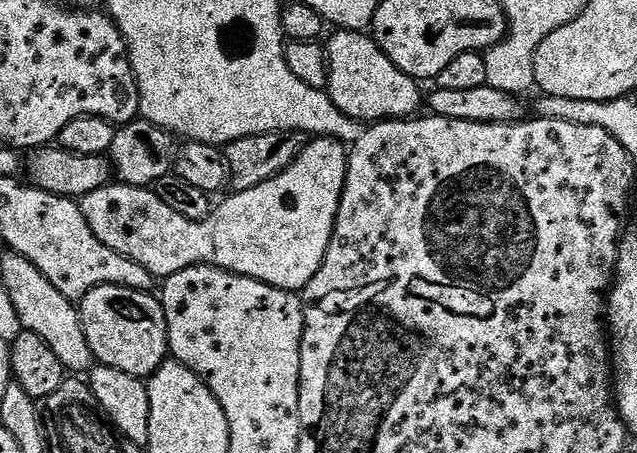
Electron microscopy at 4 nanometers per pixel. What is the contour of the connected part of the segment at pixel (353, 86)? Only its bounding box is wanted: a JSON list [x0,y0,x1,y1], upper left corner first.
[325,29,425,123]

